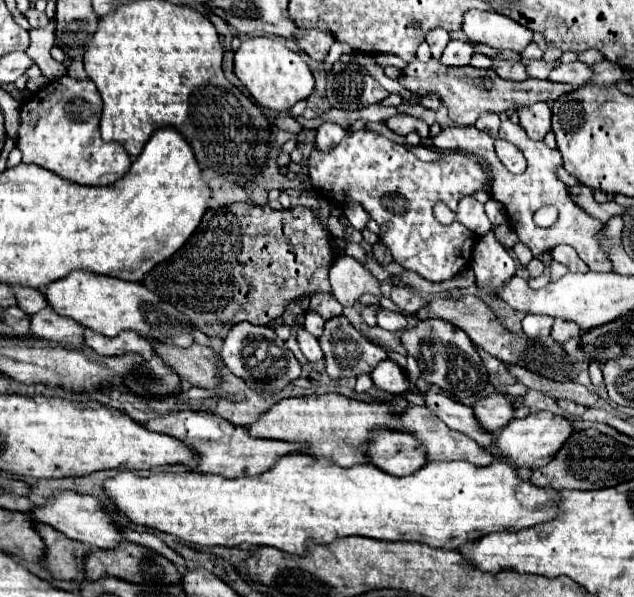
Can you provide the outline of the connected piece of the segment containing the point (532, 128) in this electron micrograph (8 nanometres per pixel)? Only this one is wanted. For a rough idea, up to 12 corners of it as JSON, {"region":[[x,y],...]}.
{"region":[[547,102],[523,106],[519,124],[531,140],[543,140],[551,130]]}

